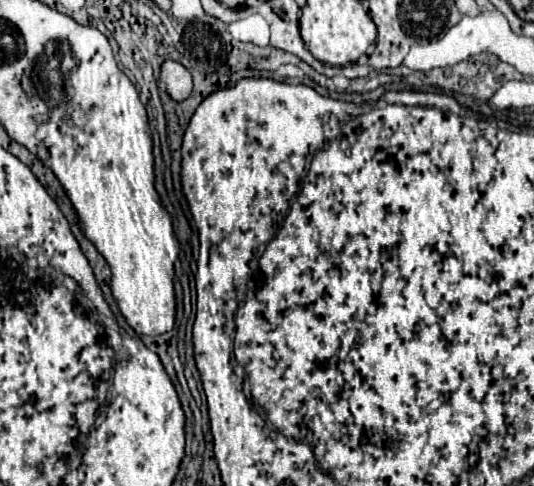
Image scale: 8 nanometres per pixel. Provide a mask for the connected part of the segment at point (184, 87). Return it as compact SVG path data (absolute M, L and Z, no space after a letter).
M166 60L162 64L160 80L166 82L166 92L170 94L172 100L182 102L182 100L190 98L190 94L192 94L192 74L182 64Z

